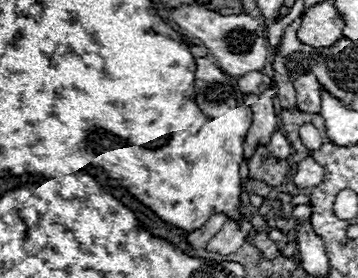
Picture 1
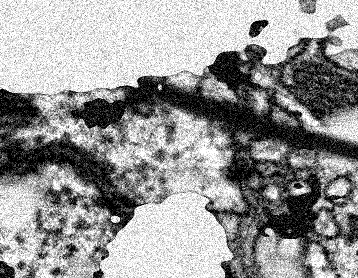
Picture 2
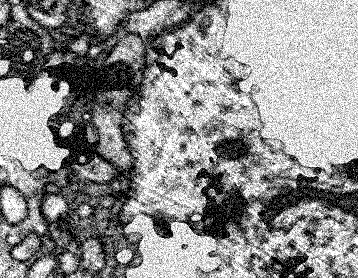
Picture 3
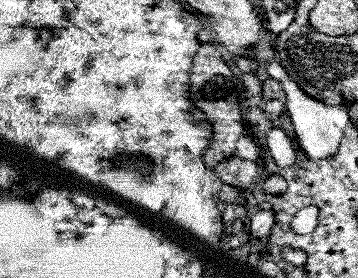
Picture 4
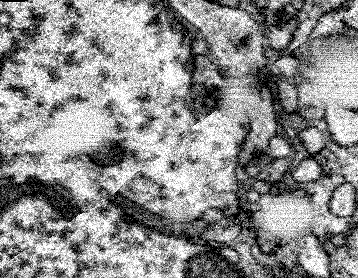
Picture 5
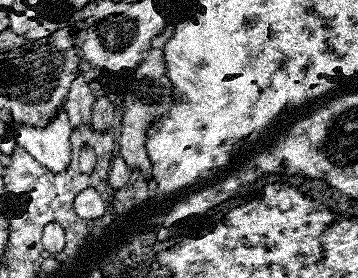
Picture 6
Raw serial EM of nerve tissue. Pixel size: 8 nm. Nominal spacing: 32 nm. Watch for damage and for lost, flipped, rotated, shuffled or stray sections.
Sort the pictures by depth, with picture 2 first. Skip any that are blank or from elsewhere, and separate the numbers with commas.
2, 3, 4, 5, 1, 6

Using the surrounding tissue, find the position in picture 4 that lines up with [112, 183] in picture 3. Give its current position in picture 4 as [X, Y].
[221, 181]

